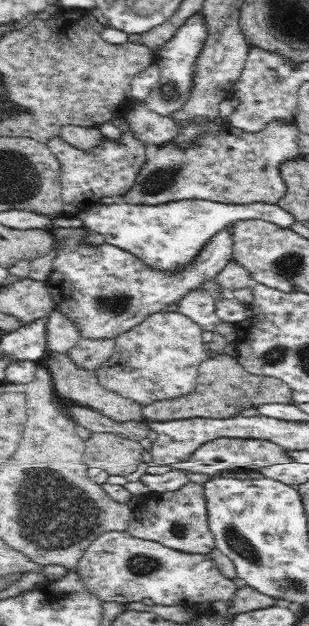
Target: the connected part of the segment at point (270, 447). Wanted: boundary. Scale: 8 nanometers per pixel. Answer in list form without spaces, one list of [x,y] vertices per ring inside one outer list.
[[[218,438],[203,443],[196,451],[189,455],[187,461],[172,464],[173,469],[187,470],[192,473],[204,473],[210,478],[216,476],[224,477],[224,475],[238,475],[235,469],[242,469],[242,473],[250,473],[254,475],[252,470],[259,467],[268,467],[276,464],[284,463],[284,449],[279,445],[262,439],[240,439],[240,438]]]

